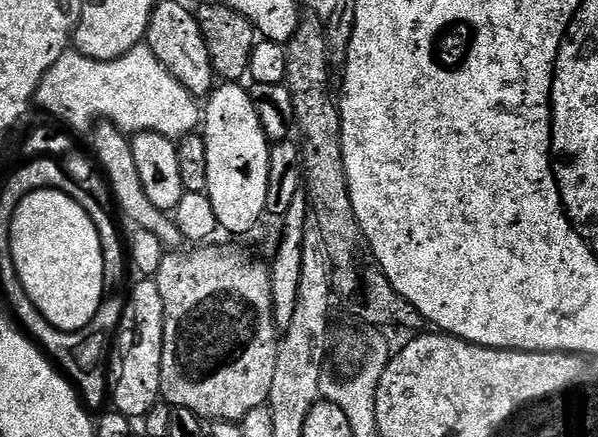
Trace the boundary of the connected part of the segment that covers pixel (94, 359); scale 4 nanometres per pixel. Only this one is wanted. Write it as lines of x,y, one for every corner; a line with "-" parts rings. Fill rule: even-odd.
113,294
105,297
102,311
88,326
78,332
65,332
48,322
39,312
38,307
26,308
30,316
17,316
16,324
25,332
47,357
60,369
63,376
78,389
80,399
87,409
95,410
108,400
108,353
112,348
112,341
118,331
118,321
122,319
124,307
123,297
-
34,328
46,328
46,332
34,332
-
42,336
50,336
50,340
42,340

